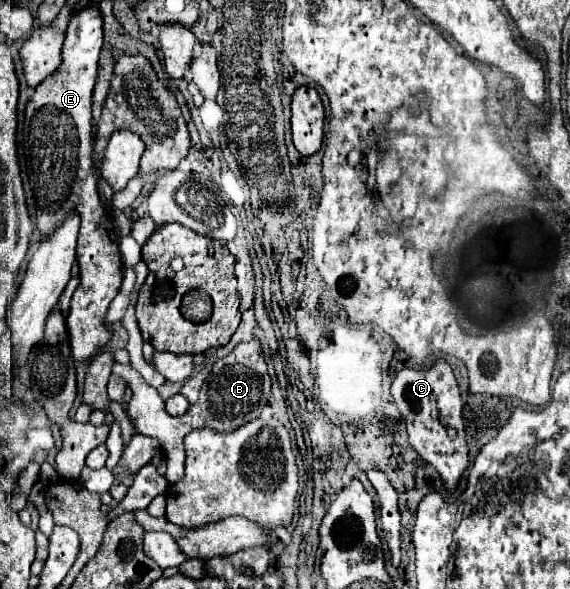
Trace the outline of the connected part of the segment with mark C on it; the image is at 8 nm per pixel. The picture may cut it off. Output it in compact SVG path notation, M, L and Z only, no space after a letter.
M441 359L431 367L405 367L397 373L391 385L391 395L407 423L409 443L427 463L439 471L447 491L453 491L469 467L469 457L463 423L463 401L451 365Z

